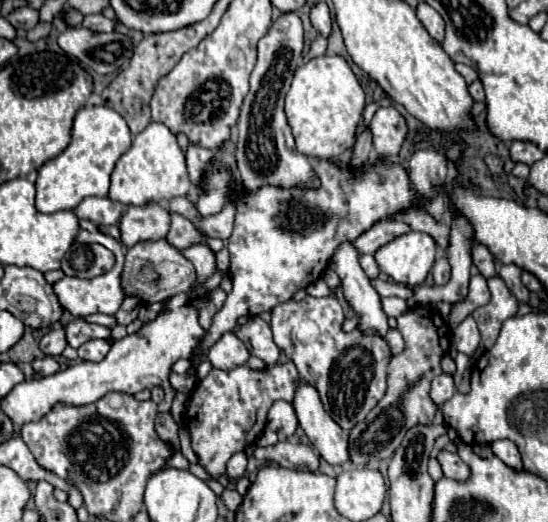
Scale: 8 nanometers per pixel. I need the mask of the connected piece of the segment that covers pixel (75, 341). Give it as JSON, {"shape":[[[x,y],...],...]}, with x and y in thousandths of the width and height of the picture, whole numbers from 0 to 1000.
{"shape":[[[135,611],[124,623],[117,623],[120,634],[120,653],[128,665],[142,669],[150,657],[164,653],[164,649],[197,649],[201,646],[201,630],[186,626],[186,623],[168,623],[153,611]]]}

